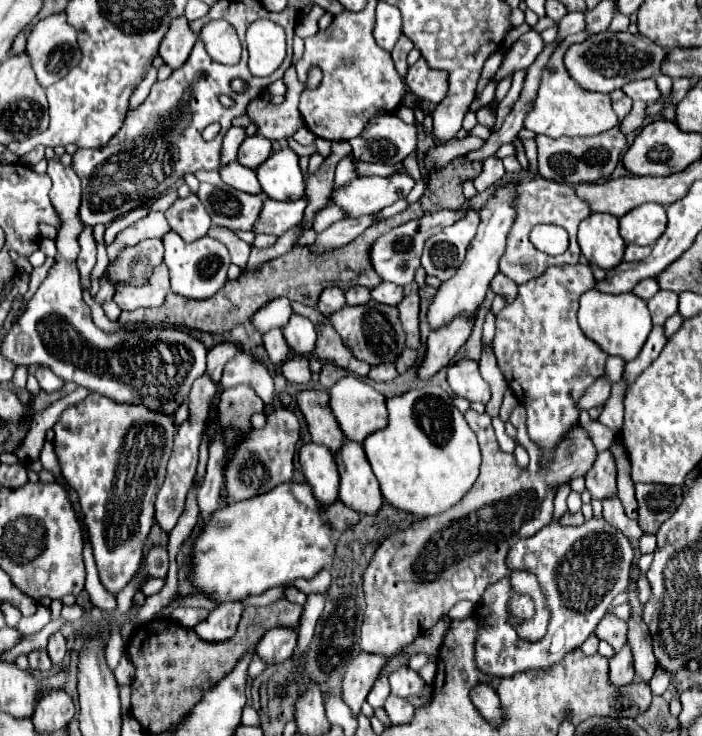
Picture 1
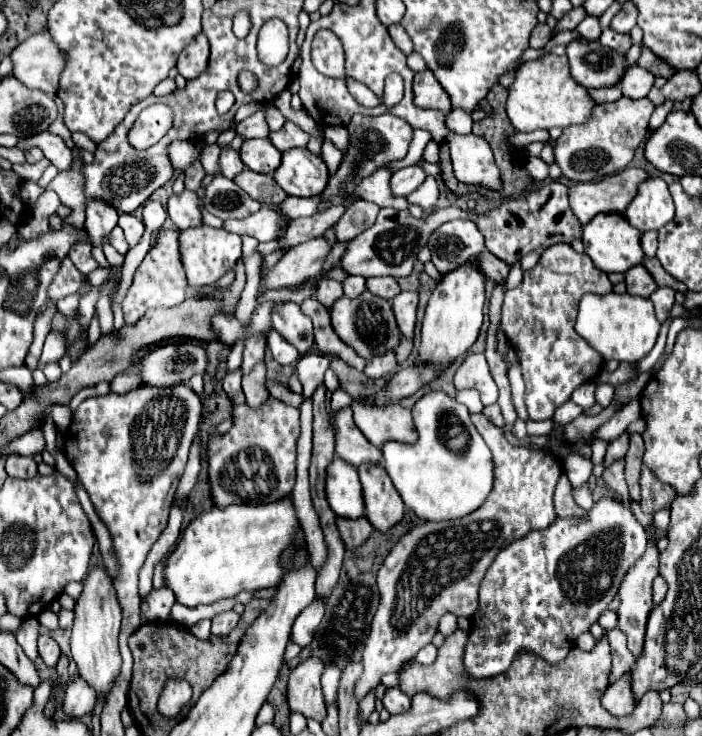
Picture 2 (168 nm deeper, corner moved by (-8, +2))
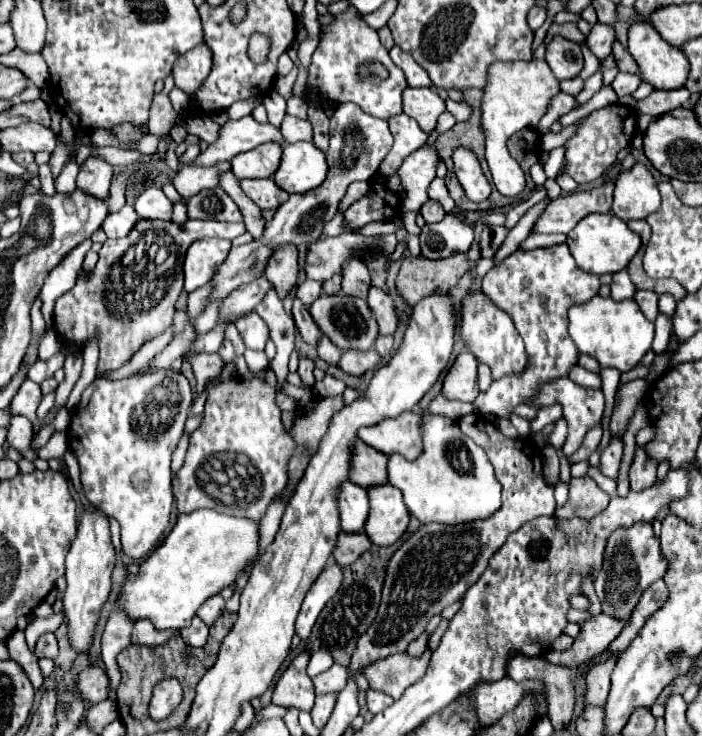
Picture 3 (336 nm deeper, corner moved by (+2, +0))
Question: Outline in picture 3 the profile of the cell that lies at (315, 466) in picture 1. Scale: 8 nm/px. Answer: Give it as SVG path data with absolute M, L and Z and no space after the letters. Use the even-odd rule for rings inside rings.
M346 480L338 492L340 524L344 532L362 532L368 514L368 494L362 486Z

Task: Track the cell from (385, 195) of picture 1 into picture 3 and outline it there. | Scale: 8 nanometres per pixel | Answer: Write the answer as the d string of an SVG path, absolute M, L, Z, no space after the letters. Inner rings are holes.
M422 146L416 152L412 152L398 168L398 176L406 192L404 200L406 210L420 210L422 204L428 200L426 190L436 176L436 164L438 164L436 148Z

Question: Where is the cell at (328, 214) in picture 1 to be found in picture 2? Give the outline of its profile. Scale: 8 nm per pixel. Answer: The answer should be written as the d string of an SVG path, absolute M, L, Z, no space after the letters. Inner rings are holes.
M356 202L352 204L346 214L338 220L338 224L334 226L336 228L336 236L340 242L346 242L346 240L352 240L354 236L358 236L362 230L370 228L378 216L378 210L380 206L372 204L372 202Z

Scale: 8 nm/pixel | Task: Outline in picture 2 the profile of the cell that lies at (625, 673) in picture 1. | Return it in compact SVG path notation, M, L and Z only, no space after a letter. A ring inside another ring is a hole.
M626 674L624 678L620 678L618 682L610 684L608 690L602 696L604 700L604 708L616 716L622 718L626 714L630 714L634 710L634 698L632 698L632 690L630 690L630 674Z

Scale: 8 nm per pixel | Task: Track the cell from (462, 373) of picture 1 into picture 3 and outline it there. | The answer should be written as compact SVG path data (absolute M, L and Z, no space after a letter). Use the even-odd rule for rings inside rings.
M462 352L456 362L450 366L442 394L448 400L460 400L460 402L474 402L476 396L480 394L478 390L478 360L472 352Z

